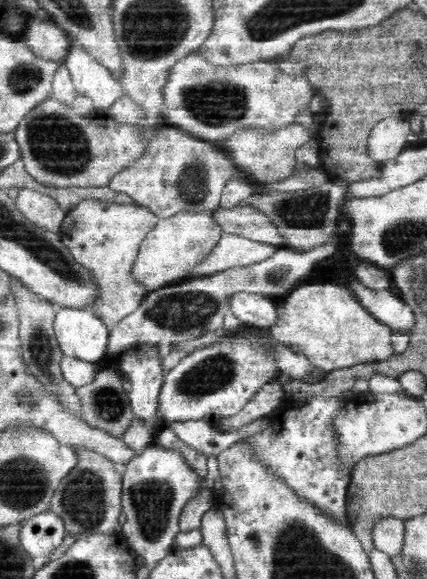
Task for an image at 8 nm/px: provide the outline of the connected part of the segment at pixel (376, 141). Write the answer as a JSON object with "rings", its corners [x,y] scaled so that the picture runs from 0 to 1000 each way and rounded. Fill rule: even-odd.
{"rings":[[[918,202],[918,206],[897,206],[885,211],[871,223],[862,237],[862,269],[871,269],[881,280],[904,282],[923,275],[956,250],[951,240],[960,233],[960,212],[941,209],[941,202]]]}

